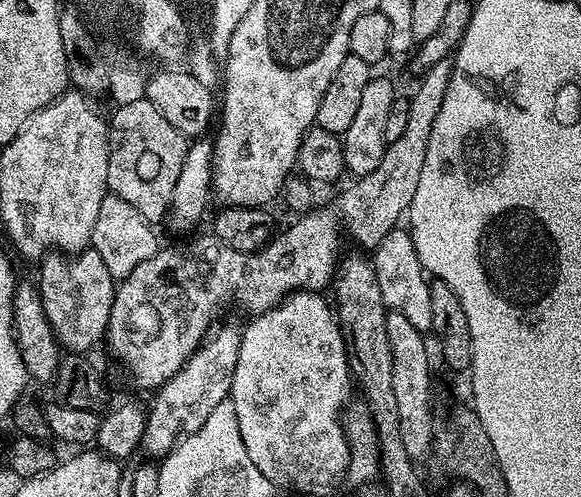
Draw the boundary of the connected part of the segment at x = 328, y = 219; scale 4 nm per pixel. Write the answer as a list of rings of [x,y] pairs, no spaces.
[[[451,58],[441,60],[437,64],[433,64],[433,68],[429,68],[418,79],[419,87],[415,90],[415,95],[410,95],[409,98],[409,124],[405,128],[404,134],[398,140],[393,140],[388,145],[386,152],[383,154],[381,164],[377,164],[377,168],[373,168],[373,172],[369,172],[363,178],[352,181],[352,186],[347,186],[339,194],[339,199],[335,202],[335,207],[330,210],[329,207],[323,206],[312,209],[310,212],[304,213],[291,227],[288,228],[284,234],[276,233],[271,241],[261,250],[255,251],[254,254],[246,254],[245,252],[237,252],[233,248],[229,248],[219,238],[214,236],[206,236],[207,238],[195,238],[192,242],[187,242],[184,246],[167,246],[164,245],[159,249],[152,258],[145,260],[145,264],[137,264],[137,268],[133,268],[133,272],[129,272],[127,278],[122,279],[115,287],[115,303],[109,312],[109,324],[107,325],[107,332],[105,335],[105,346],[111,349],[111,354],[120,362],[121,365],[127,369],[127,374],[131,378],[135,378],[135,382],[143,390],[154,392],[160,386],[165,385],[167,381],[173,377],[176,372],[187,363],[189,356],[193,356],[193,352],[198,346],[203,343],[203,339],[207,337],[209,331],[212,329],[213,323],[216,321],[215,313],[219,310],[219,305],[222,304],[226,298],[236,298],[241,305],[247,306],[248,315],[254,316],[256,314],[264,314],[266,310],[271,310],[279,302],[289,294],[295,293],[297,290],[313,290],[316,292],[323,292],[332,285],[333,279],[336,276],[337,263],[341,258],[341,251],[339,252],[339,225],[342,224],[357,241],[363,246],[374,248],[379,246],[384,240],[385,236],[389,236],[389,232],[396,229],[400,225],[399,217],[406,215],[411,209],[411,201],[413,196],[417,193],[417,180],[421,176],[421,167],[425,165],[425,148],[429,148],[429,132],[433,132],[433,120],[437,120],[437,112],[441,112],[441,103],[445,101],[445,92],[449,88],[449,76],[451,75]]]

